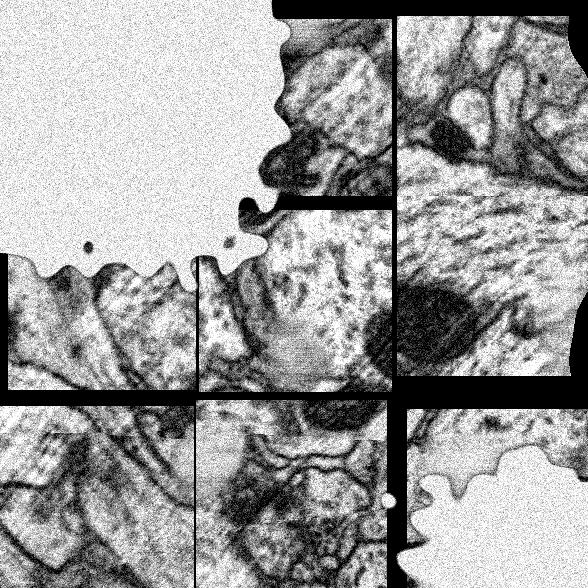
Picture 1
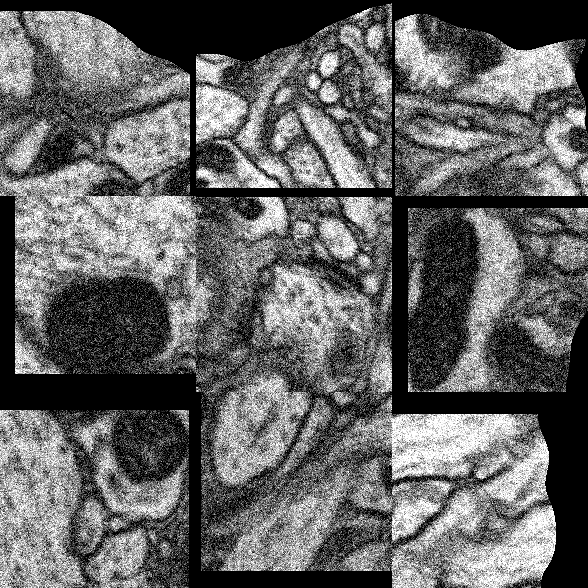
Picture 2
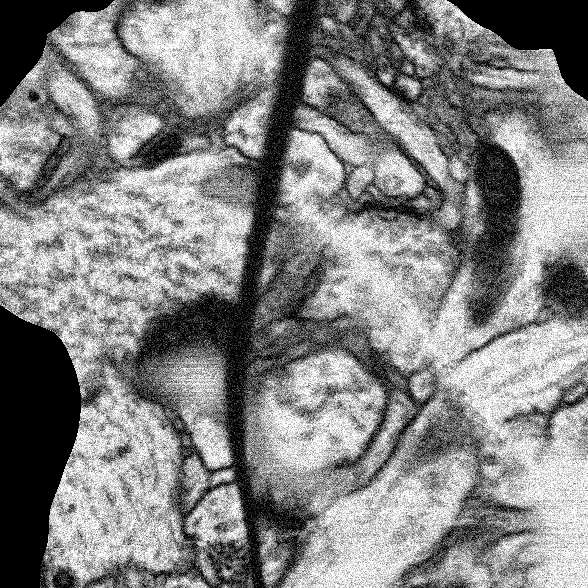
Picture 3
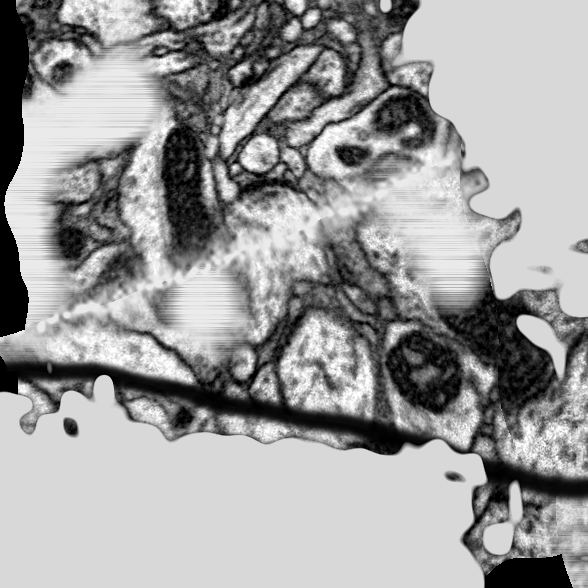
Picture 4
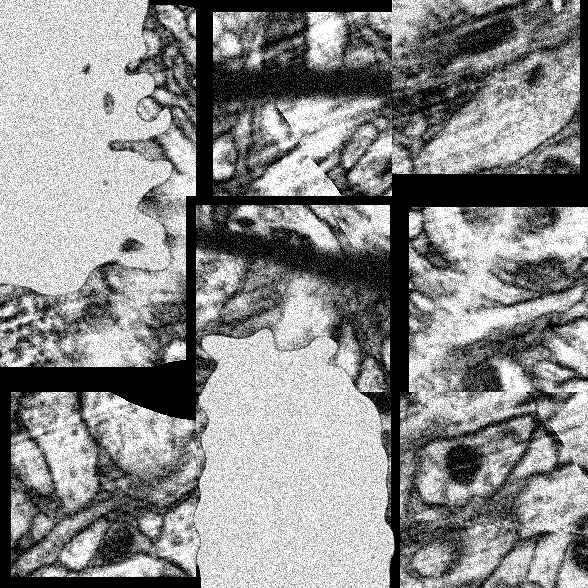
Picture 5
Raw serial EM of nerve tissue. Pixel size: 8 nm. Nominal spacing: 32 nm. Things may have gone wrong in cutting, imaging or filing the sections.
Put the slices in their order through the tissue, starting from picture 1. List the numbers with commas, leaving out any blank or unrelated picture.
1, 3, 4, 2, 5

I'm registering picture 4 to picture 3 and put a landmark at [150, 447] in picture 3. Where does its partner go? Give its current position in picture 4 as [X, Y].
[535, 459]

